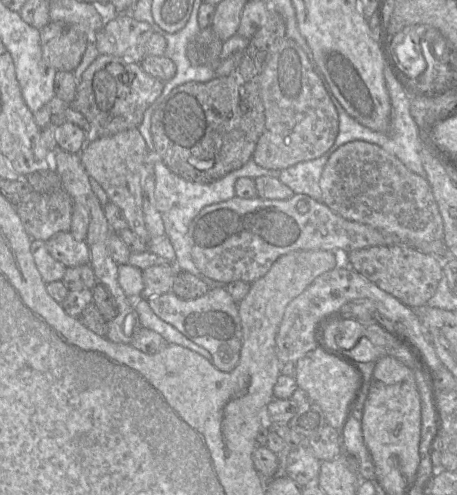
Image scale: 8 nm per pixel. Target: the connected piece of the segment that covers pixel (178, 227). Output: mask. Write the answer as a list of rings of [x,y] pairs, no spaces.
[[[253,159],[212,183],[196,183],[183,179],[171,172],[161,161],[153,163],[155,177],[156,208],[164,223],[165,235],[169,238],[176,254],[176,269],[188,271],[201,279],[210,288],[225,287],[228,283],[218,282],[204,275],[194,264],[189,245],[189,226],[196,215],[206,206],[227,201],[236,196],[235,183],[241,177],[255,179],[260,176],[278,178],[281,170],[265,169]]]

